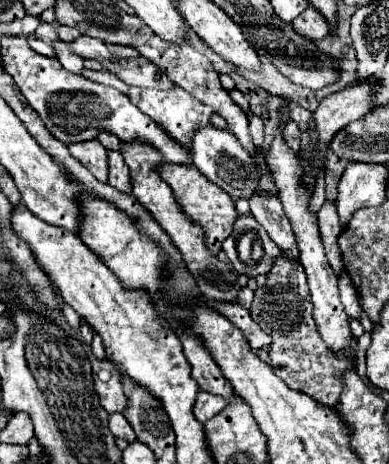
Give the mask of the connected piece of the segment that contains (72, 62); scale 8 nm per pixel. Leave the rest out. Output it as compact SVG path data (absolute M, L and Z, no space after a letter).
M56 41L52 47L54 47L56 57L58 57L58 61L62 63L64 69L68 69L68 71L72 71L72 73L82 73L82 71L84 71L84 59L82 59L82 57L78 57L76 53L72 53L72 51L70 51L66 45L62 45L60 41Z

